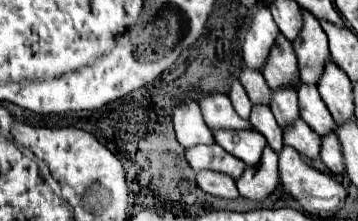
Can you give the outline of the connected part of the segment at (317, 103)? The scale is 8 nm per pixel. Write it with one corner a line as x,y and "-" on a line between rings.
301,84
299,88
299,108
301,108
301,118
319,134
331,134
337,130
337,124
333,122
325,102
321,100
319,92
315,86

